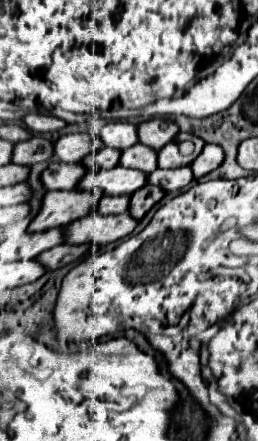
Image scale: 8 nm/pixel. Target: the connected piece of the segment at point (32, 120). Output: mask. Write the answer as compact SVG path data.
M28 114L24 118L24 124L32 130L32 132L54 132L54 130L62 130L66 126L64 120L56 118L56 116L44 116L44 114Z

